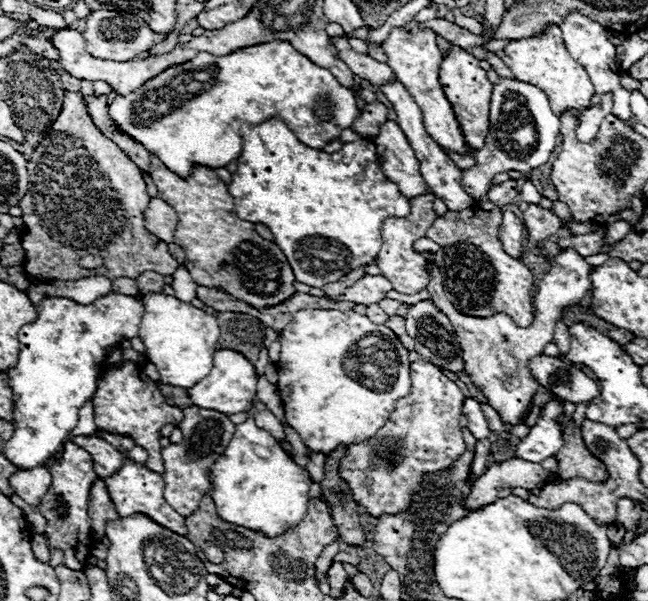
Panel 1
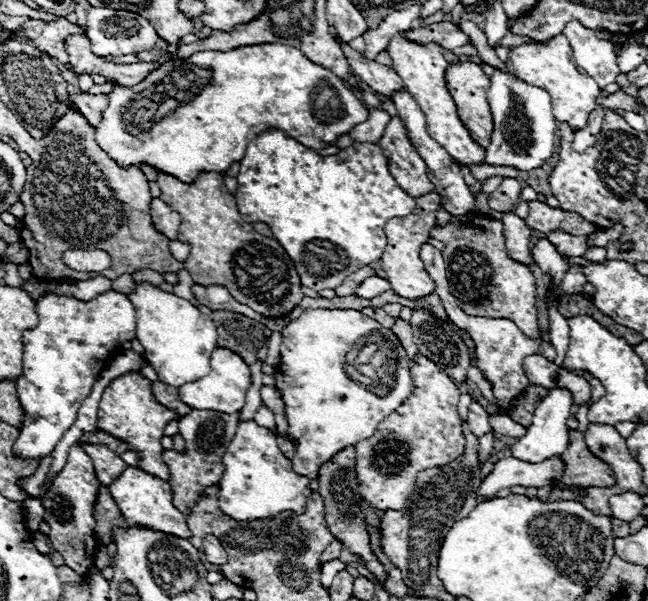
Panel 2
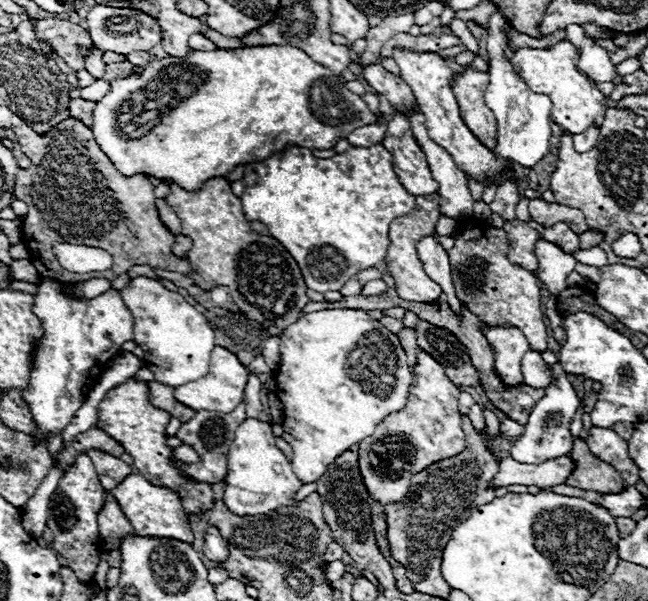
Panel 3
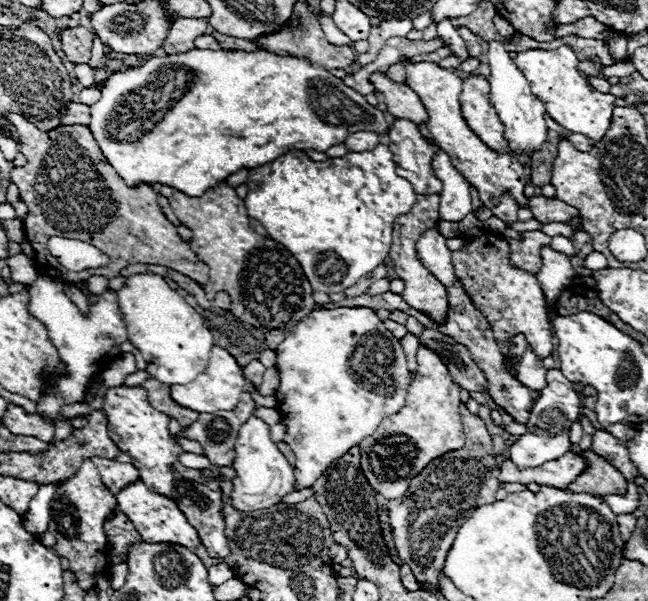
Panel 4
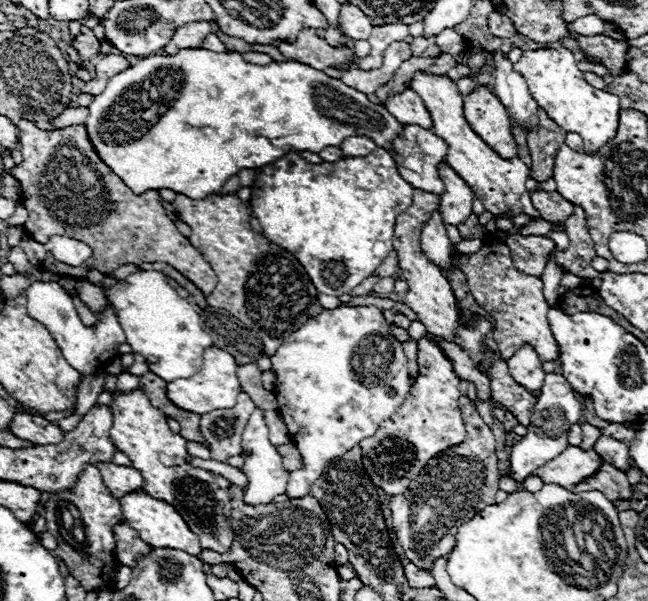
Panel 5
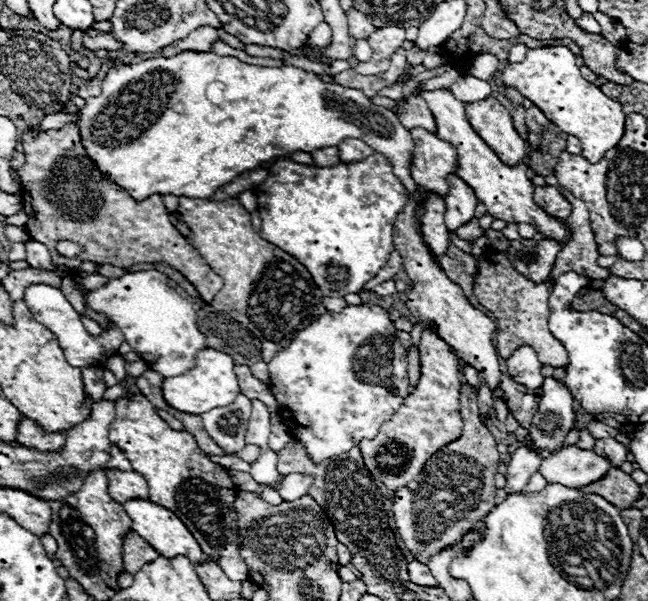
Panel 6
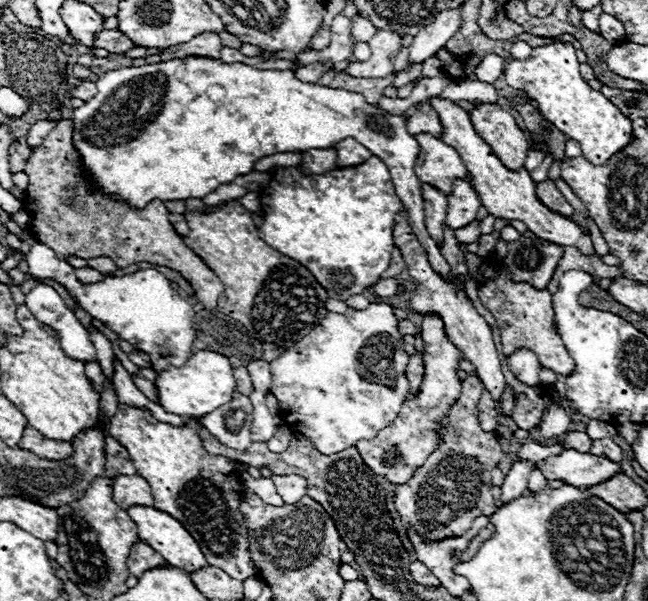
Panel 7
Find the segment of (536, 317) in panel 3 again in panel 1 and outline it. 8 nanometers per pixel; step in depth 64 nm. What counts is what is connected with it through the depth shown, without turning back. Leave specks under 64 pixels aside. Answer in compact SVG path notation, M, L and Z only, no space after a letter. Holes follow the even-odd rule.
M470 206L466 210L460 212L452 212L448 210L444 216L436 216L434 224L426 230L426 238L434 240L436 244L440 244L440 252L436 252L432 258L434 262L428 264L426 262L426 272L432 274L432 268L438 266L440 274L442 274L442 286L444 286L444 294L446 298L456 306L456 310L460 314L466 316L494 316L494 314L508 314L518 326L528 326L532 324L534 318L534 306L532 306L532 288L534 288L534 276L532 272L522 264L522 260L512 258L510 254L506 254L500 246L498 240L498 226L502 222L502 210L494 208L490 212Z

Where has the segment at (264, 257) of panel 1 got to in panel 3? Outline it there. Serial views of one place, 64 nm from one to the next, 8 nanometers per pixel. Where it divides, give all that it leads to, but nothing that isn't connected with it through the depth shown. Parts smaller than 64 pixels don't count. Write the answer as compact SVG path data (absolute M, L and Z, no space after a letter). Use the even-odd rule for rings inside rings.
M224 176L210 178L196 192L188 192L174 182L166 182L166 184L170 186L170 192L164 200L172 206L172 210L182 220L182 234L192 238L192 242L194 242L192 250L188 252L188 262L192 268L192 272L188 276L202 290L210 290L214 286L228 286L230 296L234 298L238 308L246 312L248 318L260 322L262 326L268 324L268 328L270 328L268 332L272 336L282 334L284 328L288 328L292 322L296 322L296 318L300 318L300 310L310 302L306 296L306 284L304 284L304 278L302 278L302 272L300 272L296 260L284 250L284 246L276 238L262 236L250 228L250 222L242 214L240 198L230 192L230 184Z

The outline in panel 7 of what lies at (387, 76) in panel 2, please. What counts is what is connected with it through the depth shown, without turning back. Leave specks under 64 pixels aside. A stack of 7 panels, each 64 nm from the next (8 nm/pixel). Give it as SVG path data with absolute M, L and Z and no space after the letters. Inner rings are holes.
M418 104L418 110L414 116L408 118L408 132L410 134L418 134L418 132L428 132L436 138L440 138L442 134L442 124L438 114L434 112L434 108L430 104Z

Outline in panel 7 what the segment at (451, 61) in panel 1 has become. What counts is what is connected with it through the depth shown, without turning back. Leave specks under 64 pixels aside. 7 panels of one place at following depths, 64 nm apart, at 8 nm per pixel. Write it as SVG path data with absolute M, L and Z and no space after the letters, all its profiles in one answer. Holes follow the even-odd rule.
M478 104L468 114L476 132L492 146L492 150L496 150L496 156L504 162L504 166L512 170L522 168L530 144L526 134L518 128L514 116L498 104Z

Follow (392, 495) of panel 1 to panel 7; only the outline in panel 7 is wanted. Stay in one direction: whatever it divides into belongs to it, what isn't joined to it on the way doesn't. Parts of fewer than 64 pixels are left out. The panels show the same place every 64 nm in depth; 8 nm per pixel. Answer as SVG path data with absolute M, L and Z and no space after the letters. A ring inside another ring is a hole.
M424 316L420 336L424 340L424 378L420 384L420 390L414 394L414 398L406 400L400 414L394 418L390 426L380 430L380 434L374 440L358 442L356 448L362 456L362 460L368 464L368 468L386 478L392 484L406 484L414 472L424 464L428 454L436 450L440 444L440 424L446 420L450 406L460 396L460 380L456 376L456 370L460 368L460 352L456 346L452 346L444 334L444 324L438 316Z

